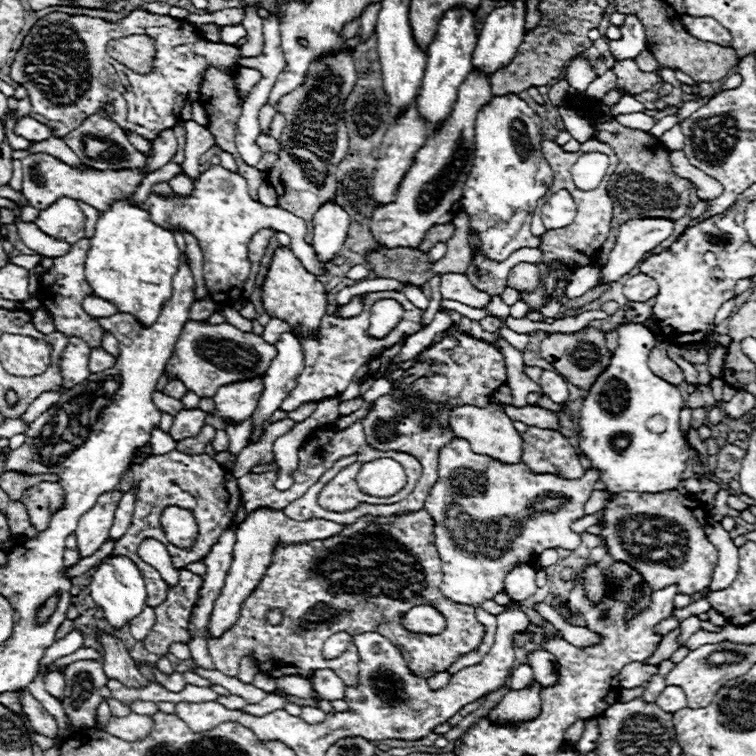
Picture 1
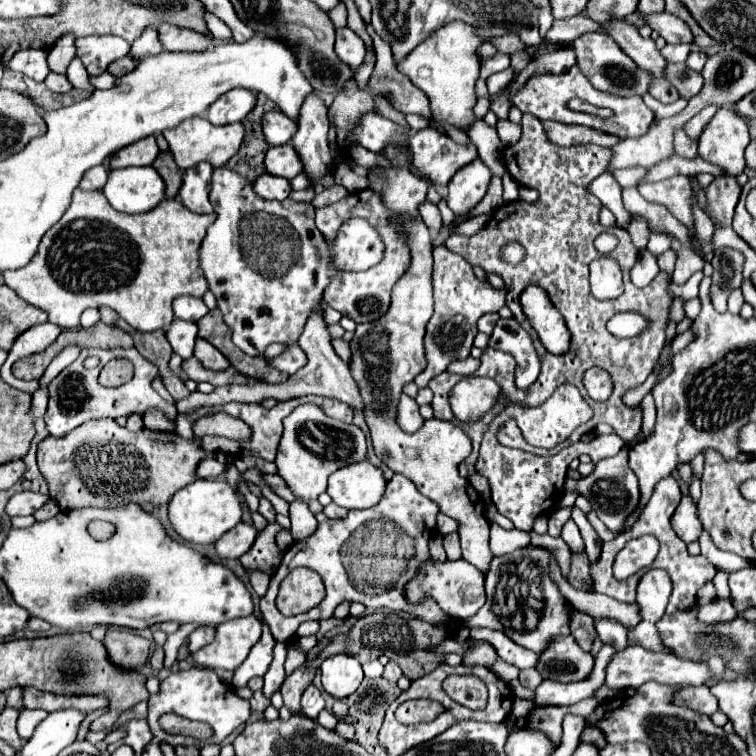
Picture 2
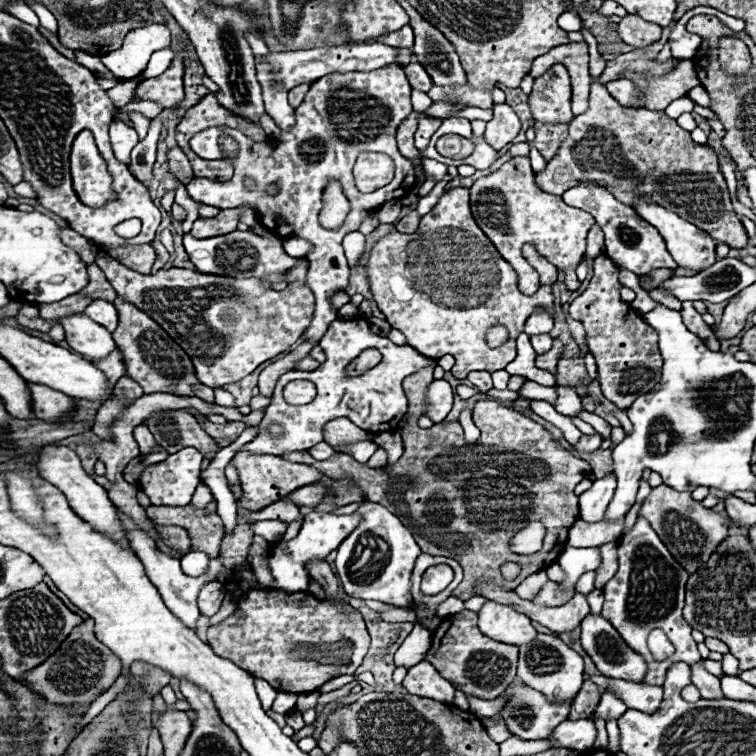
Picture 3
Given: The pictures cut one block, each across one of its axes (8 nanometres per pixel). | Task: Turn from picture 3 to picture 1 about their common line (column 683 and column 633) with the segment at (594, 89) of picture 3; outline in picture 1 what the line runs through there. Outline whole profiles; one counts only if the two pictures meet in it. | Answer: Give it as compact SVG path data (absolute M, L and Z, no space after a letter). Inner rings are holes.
M610 120L610 122L604 122L604 130L596 130L596 138L610 144L620 162L616 172L608 180L608 196L612 200L612 222L610 222L610 236L598 260L600 264L606 264L608 254L614 248L618 230L626 220L630 218L670 218L670 220L682 218L690 208L692 182L672 172L666 146L658 138L650 136L648 132L626 128L620 122Z

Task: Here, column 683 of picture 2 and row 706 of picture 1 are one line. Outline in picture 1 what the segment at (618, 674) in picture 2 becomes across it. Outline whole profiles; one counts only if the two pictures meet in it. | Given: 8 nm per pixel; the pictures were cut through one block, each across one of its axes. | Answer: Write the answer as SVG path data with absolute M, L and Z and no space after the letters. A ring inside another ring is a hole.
M666 686L664 692L658 696L656 704L658 704L664 712L674 714L674 712L686 708L686 706L688 706L688 700L686 700L686 694L684 694L682 688L678 688L678 686Z

